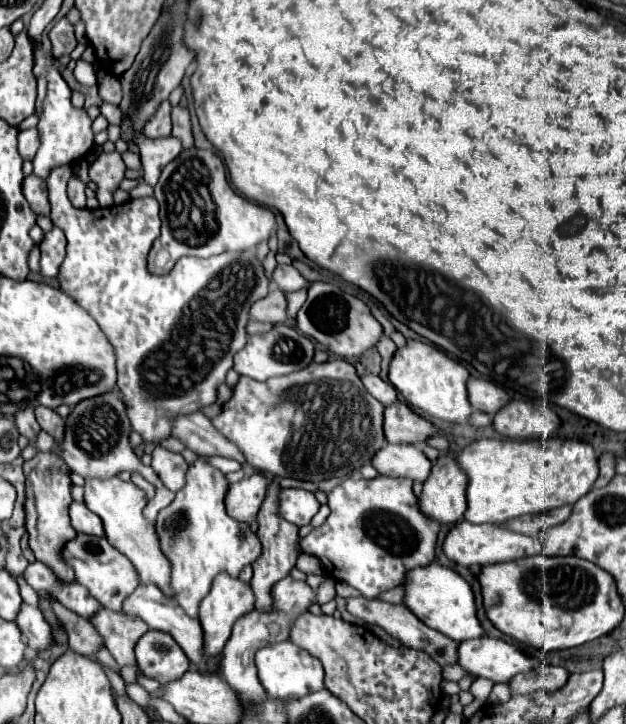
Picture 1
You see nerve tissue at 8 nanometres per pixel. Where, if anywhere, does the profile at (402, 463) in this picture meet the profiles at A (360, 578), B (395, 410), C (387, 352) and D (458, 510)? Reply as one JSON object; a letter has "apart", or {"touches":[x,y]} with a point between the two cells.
{"A":{"touches":[396,476]},"B":{"touches":[403,442]},"C":"apart","D":{"touches":[429,472]}}

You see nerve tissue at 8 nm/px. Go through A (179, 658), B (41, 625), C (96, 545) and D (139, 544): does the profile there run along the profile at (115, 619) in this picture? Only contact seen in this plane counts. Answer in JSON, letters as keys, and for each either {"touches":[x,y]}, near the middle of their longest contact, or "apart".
{"A":{"touches":[135,644]},"B":"apart","C":{"touches":[110,609]},"D":"apart"}

